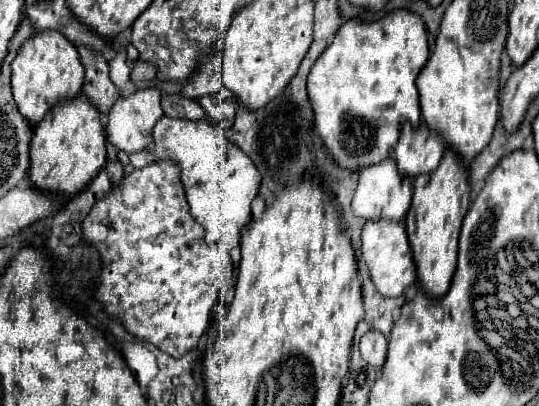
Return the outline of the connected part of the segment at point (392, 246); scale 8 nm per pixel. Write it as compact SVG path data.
M370 220L362 230L362 256L370 268L372 280L382 296L400 296L408 286L416 282L416 264L412 250L408 254L410 242L406 226L392 220Z

